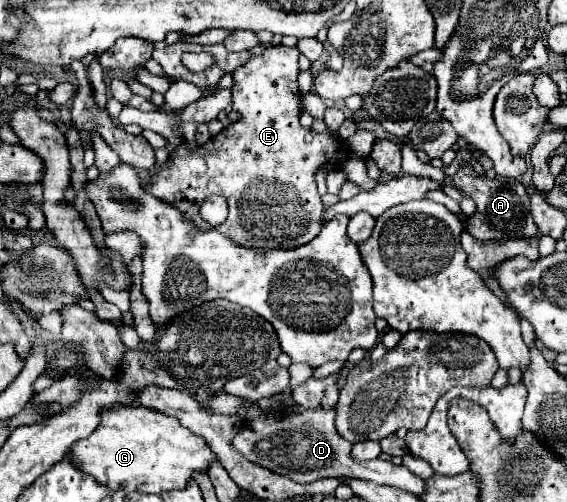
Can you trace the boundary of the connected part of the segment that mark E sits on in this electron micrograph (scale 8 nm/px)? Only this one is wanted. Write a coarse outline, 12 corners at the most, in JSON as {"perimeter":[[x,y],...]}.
{"perimeter":[[297,48],[233,72],[243,118],[145,186],[239,246],[295,248],[345,142],[299,124]]}

